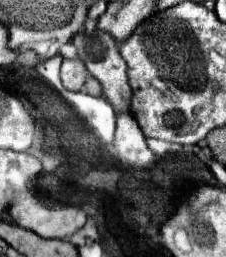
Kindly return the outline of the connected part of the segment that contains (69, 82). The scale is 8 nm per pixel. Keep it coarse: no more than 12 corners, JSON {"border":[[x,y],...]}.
{"border":[[64,59],[60,77],[66,89],[80,91],[88,71],[80,59]]}

